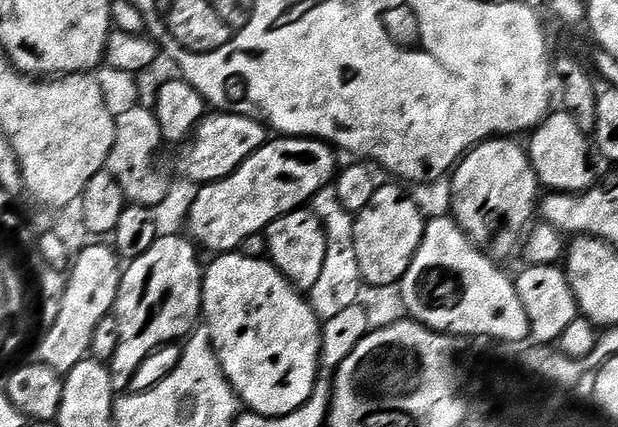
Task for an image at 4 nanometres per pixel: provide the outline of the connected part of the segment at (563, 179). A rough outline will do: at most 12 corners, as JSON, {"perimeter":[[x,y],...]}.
{"perimeter":[[563,109],[531,132],[528,158],[549,192],[590,190],[590,139]]}

